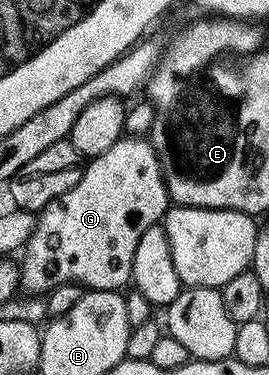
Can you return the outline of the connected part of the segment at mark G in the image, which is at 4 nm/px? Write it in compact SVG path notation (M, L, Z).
M146 138L117 140L104 154L83 167L80 182L37 213L34 229L20 252L21 291L48 294L61 284L80 284L95 292L116 292L131 283L132 258L144 230L159 223L171 207L162 165L153 144Z

